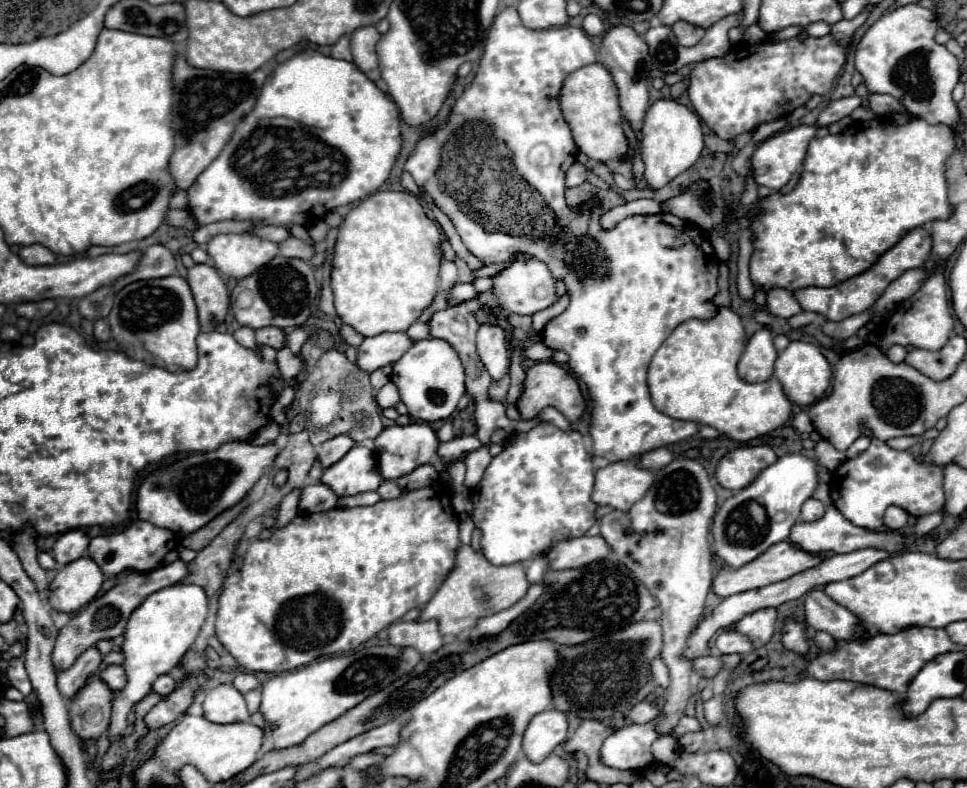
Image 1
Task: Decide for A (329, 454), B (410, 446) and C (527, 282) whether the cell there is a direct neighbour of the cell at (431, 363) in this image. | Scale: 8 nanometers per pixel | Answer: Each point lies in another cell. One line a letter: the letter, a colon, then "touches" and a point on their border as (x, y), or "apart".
A: apart
B: touches (421, 420)
C: apart

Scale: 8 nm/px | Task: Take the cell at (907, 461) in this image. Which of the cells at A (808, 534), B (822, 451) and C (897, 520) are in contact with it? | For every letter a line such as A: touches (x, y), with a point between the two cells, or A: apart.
A: touches (852, 522)
B: touches (838, 466)
C: touches (889, 507)

